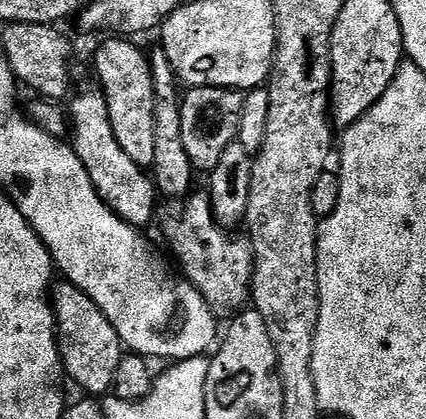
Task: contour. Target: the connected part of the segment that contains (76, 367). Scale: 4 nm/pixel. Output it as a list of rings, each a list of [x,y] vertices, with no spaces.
[[[59,281],[53,287],[52,305],[65,377],[69,381],[71,378],[80,389],[87,390],[90,393],[87,395],[109,395],[113,391],[120,360],[124,356],[124,347],[118,339],[116,328],[112,328],[110,321],[100,312],[100,308],[96,308],[89,296],[68,281]]]

